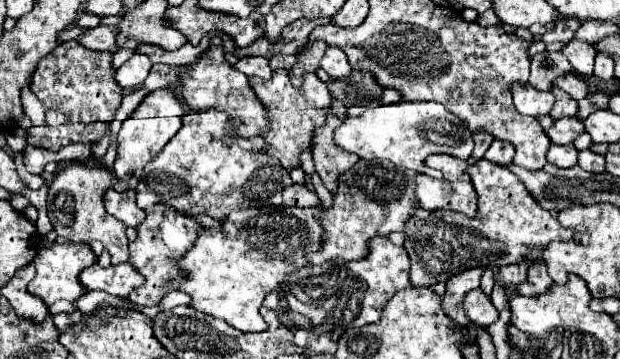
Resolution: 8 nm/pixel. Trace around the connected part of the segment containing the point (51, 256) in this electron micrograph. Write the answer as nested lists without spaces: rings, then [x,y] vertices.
[[[54,243],[48,249],[40,249],[38,257],[34,259],[36,265],[36,277],[28,283],[28,293],[40,297],[46,305],[52,305],[58,299],[66,299],[66,301],[76,301],[78,297],[84,295],[84,287],[78,281],[78,273],[86,267],[90,267],[92,263],[96,263],[94,253],[90,251],[88,245],[84,243]]]

